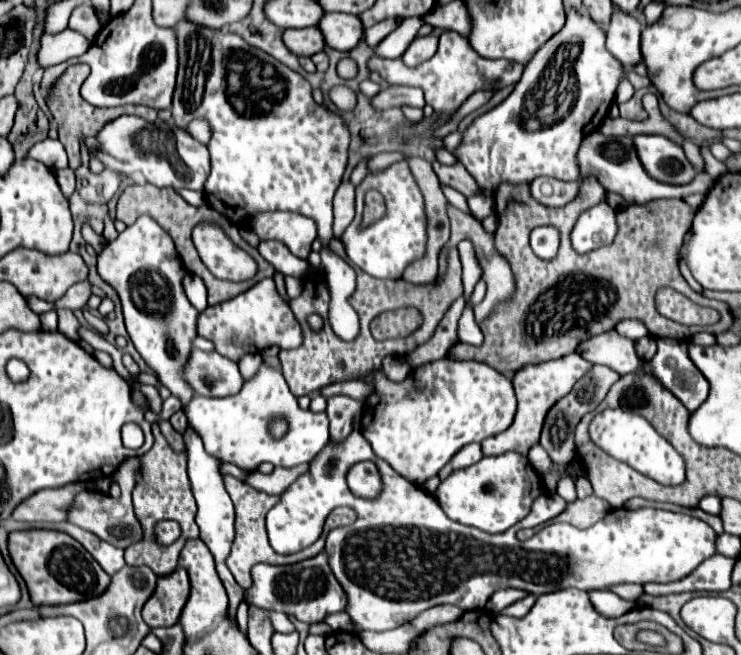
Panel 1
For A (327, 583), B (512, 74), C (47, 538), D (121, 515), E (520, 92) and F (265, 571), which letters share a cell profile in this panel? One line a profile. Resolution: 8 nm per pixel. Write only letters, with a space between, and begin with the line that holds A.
A F
B
C
D
E

